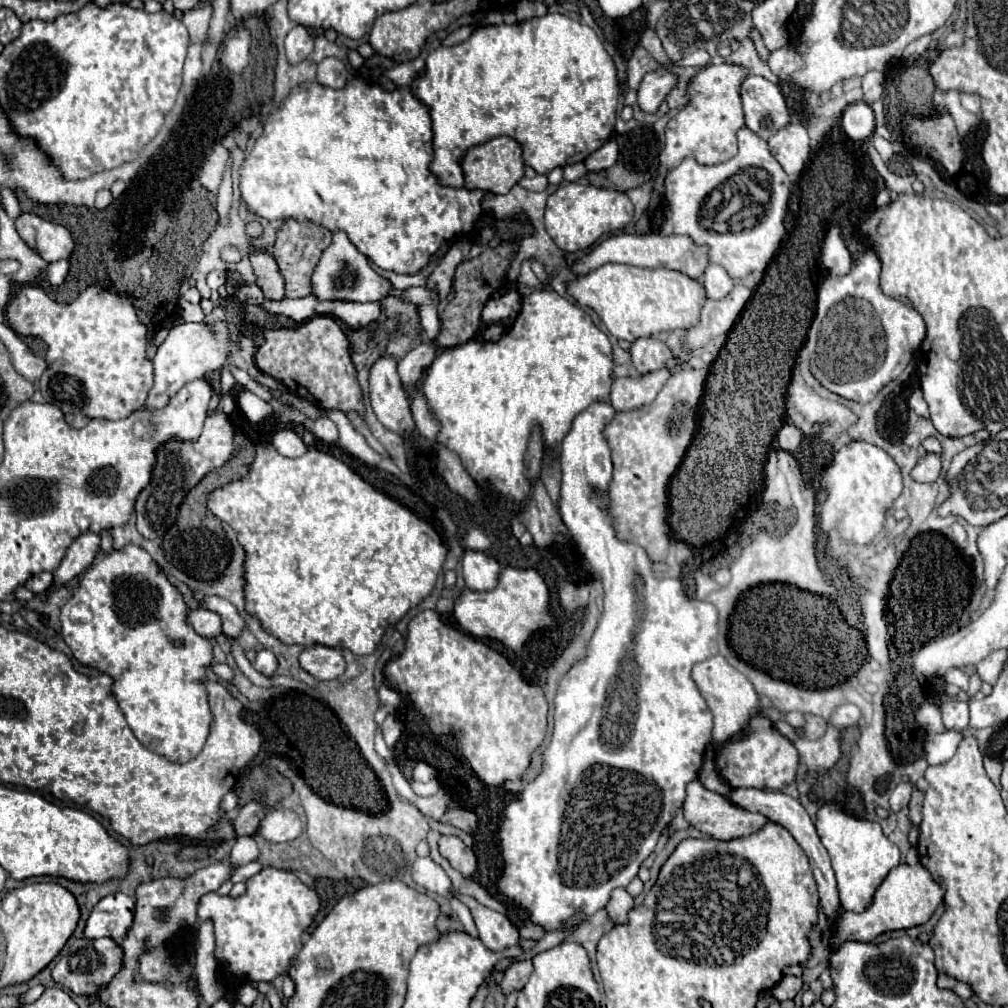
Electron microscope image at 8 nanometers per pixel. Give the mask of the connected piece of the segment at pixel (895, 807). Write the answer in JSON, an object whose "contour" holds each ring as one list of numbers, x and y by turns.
{"contour":[[905,781,905,783,899,783,897,789,891,793,889,797,889,807,893,813,899,813,903,807,909,805,909,799,911,799,911,793,913,793,913,783,911,781]]}

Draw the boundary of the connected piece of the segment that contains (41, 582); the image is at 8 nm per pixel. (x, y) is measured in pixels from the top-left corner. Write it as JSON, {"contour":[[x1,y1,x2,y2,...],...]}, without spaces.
{"contour":[[39,573,39,575,31,577,25,587,27,587,29,591,33,591,33,593,39,595,39,593,47,591,51,585,53,585,53,573]]}

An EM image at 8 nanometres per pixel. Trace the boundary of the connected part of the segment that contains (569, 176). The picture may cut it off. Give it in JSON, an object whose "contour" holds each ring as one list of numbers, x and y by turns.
{"contour":[[583,162,564,167,564,179,575,182,586,174,587,170]]}

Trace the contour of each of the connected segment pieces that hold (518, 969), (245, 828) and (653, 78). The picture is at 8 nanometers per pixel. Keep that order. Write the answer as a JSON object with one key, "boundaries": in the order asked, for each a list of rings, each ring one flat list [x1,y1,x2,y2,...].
{"boundaries":[[[521,961,521,963,513,963,505,975,503,975,503,981,499,983,503,995,509,995,513,991,521,991,529,979,533,971,533,963,531,961]],[[247,803,245,807,239,809,239,815,235,819,235,831,237,835,251,835,257,831,259,821,265,815,265,807,261,803]],[[659,67,655,71,645,73,639,83,639,89,637,89,639,109,645,113,657,113,661,103,675,89,677,81,679,81,679,77,667,67]]]}

